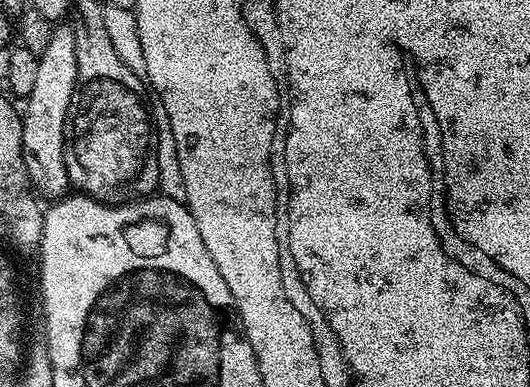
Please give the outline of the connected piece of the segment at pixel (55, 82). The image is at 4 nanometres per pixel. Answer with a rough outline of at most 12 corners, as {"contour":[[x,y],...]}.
{"contour":[[57,23],[22,108],[33,189],[70,188],[64,127],[77,78],[75,27]]}

